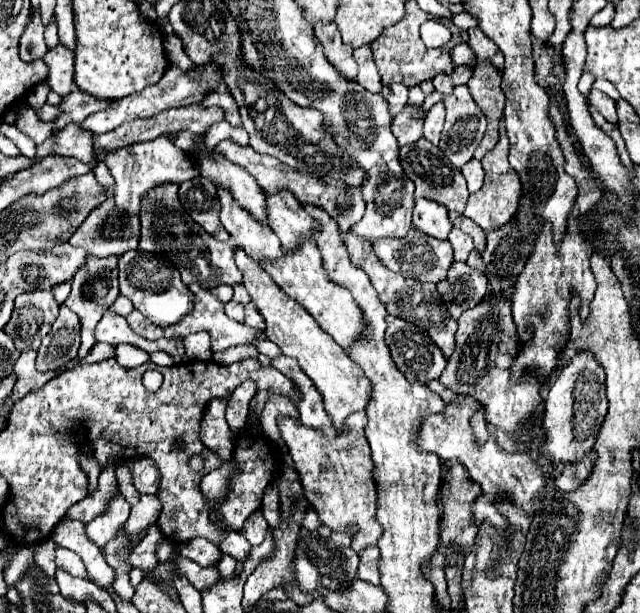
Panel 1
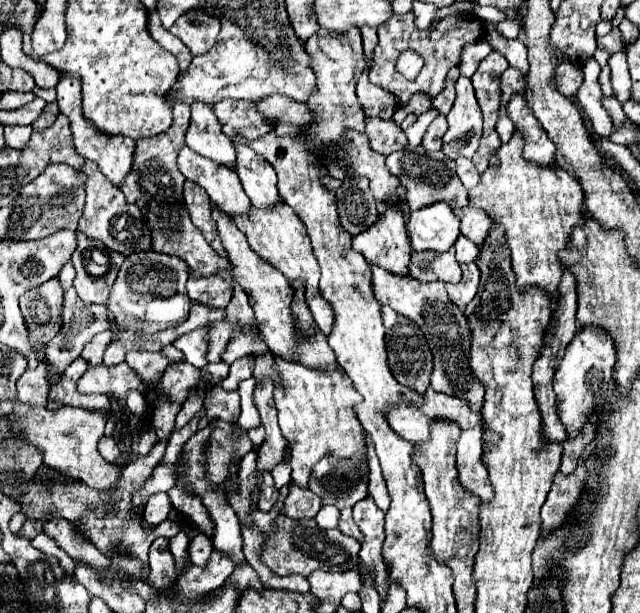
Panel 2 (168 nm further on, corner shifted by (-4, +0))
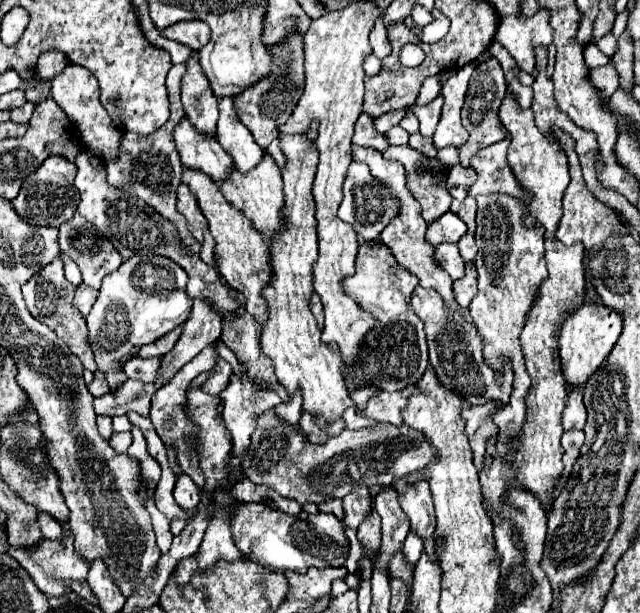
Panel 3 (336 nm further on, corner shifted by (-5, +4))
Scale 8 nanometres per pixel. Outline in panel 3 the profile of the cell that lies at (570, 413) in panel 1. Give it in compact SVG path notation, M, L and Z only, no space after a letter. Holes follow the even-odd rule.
M584 302L576 312L564 322L562 334L560 334L560 364L562 364L562 376L568 384L568 388L582 388L590 376L606 362L606 356L614 348L618 336L622 332L622 320L618 312L612 308L606 308L602 304L590 304Z

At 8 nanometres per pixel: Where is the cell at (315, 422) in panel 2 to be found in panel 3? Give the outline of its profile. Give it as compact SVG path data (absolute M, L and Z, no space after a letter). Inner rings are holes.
M314 122L306 136L282 136L282 140L280 140L280 148L288 160L286 168L282 170L282 180L284 180L284 196L286 196L286 220L290 220L290 228L286 230L286 236L282 236L282 240L278 240L278 244L268 242L270 252L272 252L274 276L272 276L272 282L266 286L266 290L262 292L262 296L266 296L266 302L270 308L270 320L262 326L260 346L262 346L262 352L274 362L276 378L278 378L280 386L286 388L288 396L294 396L296 390L300 390L302 398L304 398L302 412L312 414L312 418L318 426L328 426L328 424L336 422L344 414L346 408L352 406L352 400L348 396L348 388L346 388L346 380L344 380L344 364L342 364L338 346L322 342L320 328L316 326L316 320L308 306L310 294L314 292L312 266L318 258L314 198L312 198L312 182L314 182L314 172L316 172L316 164L318 164L318 152L312 144L314 136L316 136L316 128L318 128L318 124Z

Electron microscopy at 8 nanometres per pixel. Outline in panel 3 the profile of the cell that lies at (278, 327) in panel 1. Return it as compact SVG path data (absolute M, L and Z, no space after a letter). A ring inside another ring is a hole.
M186 170L182 174L182 182L188 184L188 188L196 194L198 204L208 220L208 230L216 240L216 264L220 274L224 276L224 280L234 288L238 286L240 292L246 296L246 310L260 322L266 324L268 320L268 306L266 300L262 296L262 290L270 284L270 276L272 276L272 264L270 264L270 250L266 246L266 242L262 240L262 236L258 236L258 232L254 232L254 228L250 228L250 222L246 220L246 216L242 216L242 212L238 212L234 206L230 206L226 202L226 198L222 196L218 184L214 184L208 176L202 176L200 172L194 170Z

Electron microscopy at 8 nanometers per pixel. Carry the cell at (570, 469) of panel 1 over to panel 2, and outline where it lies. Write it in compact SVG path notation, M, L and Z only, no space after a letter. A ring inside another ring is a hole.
M585 424L585 428L581 428L577 438L567 438L563 442L563 456L561 456L561 470L563 472L571 474L577 468L583 448L593 440L593 430L595 428L591 424Z

